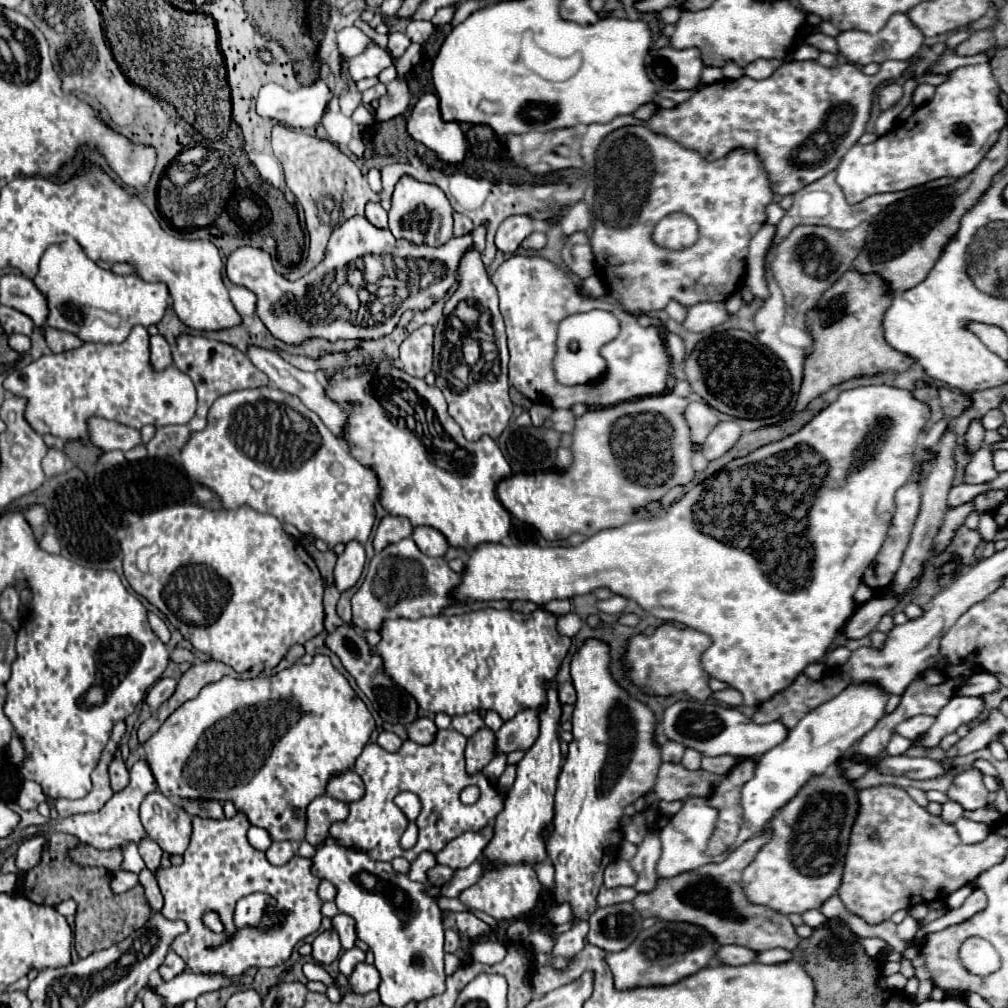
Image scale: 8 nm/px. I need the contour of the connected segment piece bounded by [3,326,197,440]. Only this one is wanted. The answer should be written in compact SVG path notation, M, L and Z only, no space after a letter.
M135 326L121 344L83 342L75 350L41 356L21 370L11 372L3 388L27 400L25 420L37 434L53 434L63 440L87 436L87 418L101 416L141 430L143 426L187 424L195 416L197 396L191 378L169 366L155 372L149 362L149 334Z

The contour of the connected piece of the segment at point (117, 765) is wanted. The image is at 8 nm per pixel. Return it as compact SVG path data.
M115 758L115 760L109 764L109 780L111 780L113 792L119 792L119 790L123 790L123 788L129 784L129 772L127 772L123 760L117 760L117 758Z

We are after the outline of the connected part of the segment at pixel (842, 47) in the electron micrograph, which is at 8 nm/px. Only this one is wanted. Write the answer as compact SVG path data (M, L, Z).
M893 14L891 20L877 32L877 34L867 34L859 30L847 30L837 36L839 52L853 64L865 66L869 62L885 62L885 60L905 60L905 56L917 54L917 50L923 46L923 34L915 24L907 18L907 14Z

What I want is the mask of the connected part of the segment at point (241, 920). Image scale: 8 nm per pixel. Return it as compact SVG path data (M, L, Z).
M251 894L251 896L241 898L241 900L237 902L235 914L233 914L235 930L241 930L241 928L245 928L245 926L261 928L261 926L263 926L263 916L265 916L271 908L275 910L277 904L275 904L275 900L271 900L269 896Z

